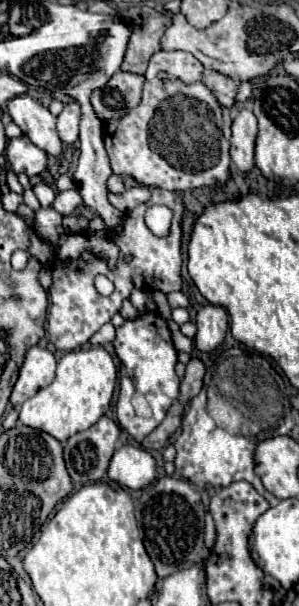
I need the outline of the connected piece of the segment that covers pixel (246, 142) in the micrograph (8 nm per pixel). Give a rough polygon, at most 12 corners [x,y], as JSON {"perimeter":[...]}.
{"perimeter":[[240,110],[231,126],[230,157],[254,168],[256,116]]}

